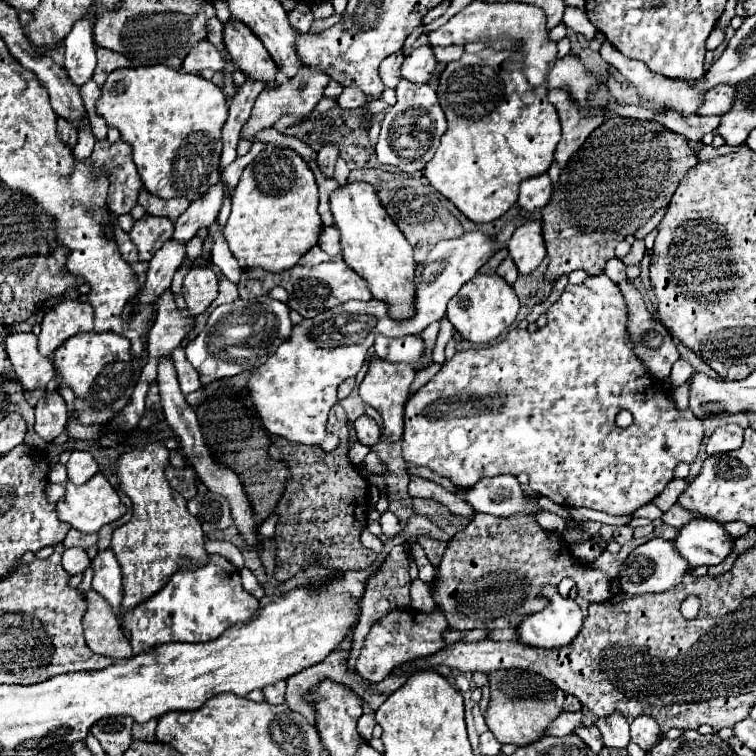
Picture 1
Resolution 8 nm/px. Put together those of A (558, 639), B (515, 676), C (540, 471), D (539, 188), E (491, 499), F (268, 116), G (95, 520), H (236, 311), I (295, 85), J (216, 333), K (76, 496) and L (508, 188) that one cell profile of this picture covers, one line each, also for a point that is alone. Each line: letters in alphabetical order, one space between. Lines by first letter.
A
B
C
D
E
F I
G K
H J
L

